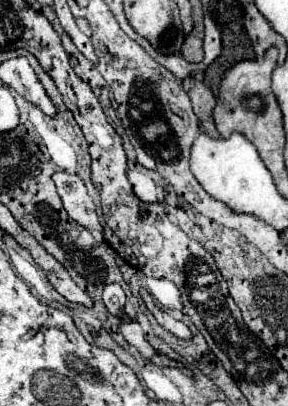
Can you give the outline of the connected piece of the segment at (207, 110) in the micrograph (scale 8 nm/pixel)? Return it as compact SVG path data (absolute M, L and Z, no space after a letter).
M189 78L187 94L189 94L191 102L193 102L193 110L195 110L197 118L201 120L201 128L203 128L209 136L217 138L219 132L217 132L217 128L215 128L215 124L213 124L213 116L211 116L211 112L213 112L213 108L215 108L215 96L213 96L213 92L211 92L201 80Z

